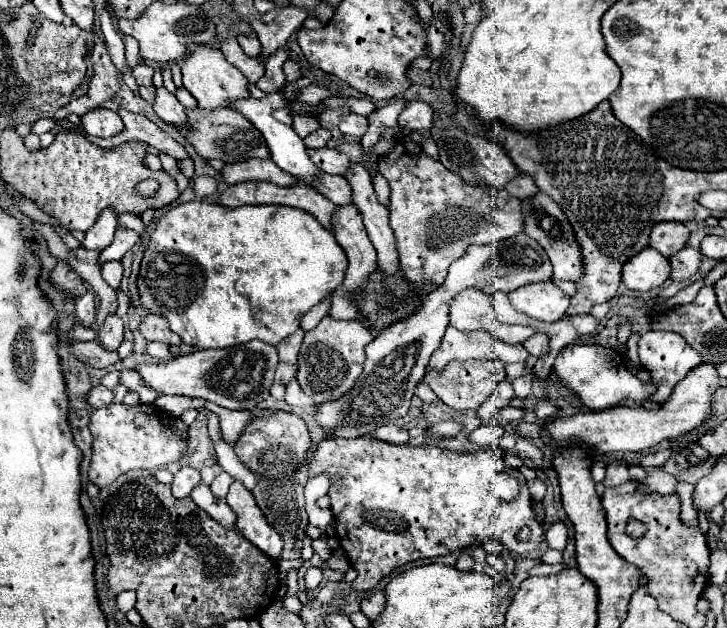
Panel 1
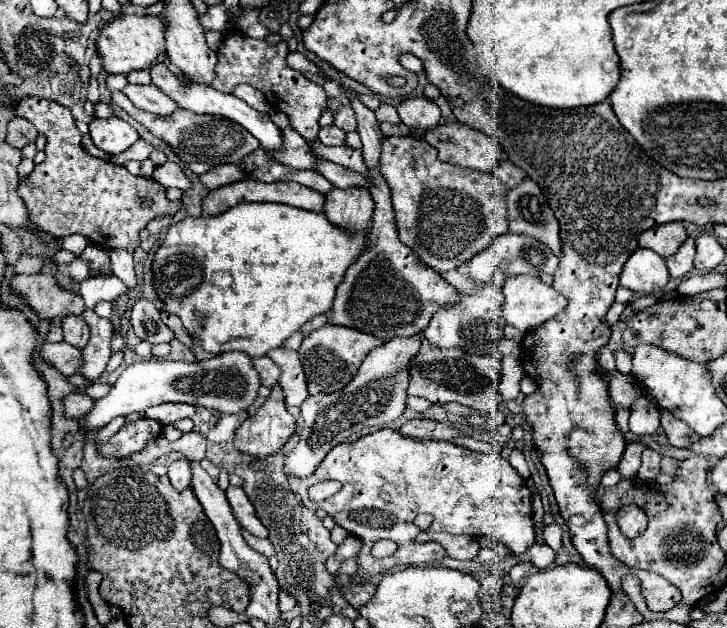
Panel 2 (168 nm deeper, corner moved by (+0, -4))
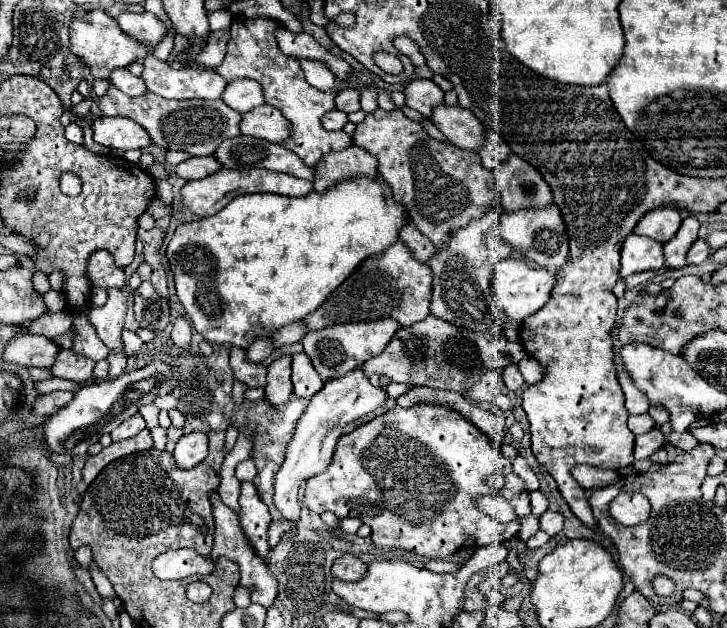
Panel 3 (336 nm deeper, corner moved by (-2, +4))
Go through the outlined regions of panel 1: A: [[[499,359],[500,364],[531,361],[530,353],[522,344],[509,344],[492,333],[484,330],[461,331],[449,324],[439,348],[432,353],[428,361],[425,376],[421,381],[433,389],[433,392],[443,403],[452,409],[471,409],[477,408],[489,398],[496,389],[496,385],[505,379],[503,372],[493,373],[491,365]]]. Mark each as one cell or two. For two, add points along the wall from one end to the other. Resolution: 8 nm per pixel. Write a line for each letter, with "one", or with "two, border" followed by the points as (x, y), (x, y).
A: two, border (494, 361), (476, 358), (456, 359), (451, 360), (440, 371), (427, 371)

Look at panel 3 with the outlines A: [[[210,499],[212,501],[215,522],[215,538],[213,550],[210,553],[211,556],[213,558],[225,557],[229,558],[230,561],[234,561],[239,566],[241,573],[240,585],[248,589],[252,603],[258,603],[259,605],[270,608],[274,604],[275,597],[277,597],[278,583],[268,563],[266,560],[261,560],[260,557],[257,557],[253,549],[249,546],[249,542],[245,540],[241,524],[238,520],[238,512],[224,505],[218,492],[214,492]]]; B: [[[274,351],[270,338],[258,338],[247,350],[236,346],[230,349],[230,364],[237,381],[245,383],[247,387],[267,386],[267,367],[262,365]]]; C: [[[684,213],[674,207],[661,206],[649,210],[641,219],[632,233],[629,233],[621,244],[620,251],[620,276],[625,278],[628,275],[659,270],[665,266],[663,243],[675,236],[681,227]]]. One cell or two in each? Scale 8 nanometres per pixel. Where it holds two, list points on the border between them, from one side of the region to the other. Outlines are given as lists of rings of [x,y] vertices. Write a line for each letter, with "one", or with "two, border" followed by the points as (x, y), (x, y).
A: one
B: two, border (245, 350), (244, 358), (246, 360), (261, 363)
C: two, border (632, 232), (650, 236), (662, 244)

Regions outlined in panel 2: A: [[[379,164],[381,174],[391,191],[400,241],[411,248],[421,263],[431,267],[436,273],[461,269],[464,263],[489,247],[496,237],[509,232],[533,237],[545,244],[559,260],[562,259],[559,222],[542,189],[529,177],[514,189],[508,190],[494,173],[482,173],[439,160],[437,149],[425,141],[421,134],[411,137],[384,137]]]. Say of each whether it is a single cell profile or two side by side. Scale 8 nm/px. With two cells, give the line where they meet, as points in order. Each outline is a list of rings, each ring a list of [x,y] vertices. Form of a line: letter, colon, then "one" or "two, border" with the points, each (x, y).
A: two, border (508, 190), (506, 193), (506, 218), (509, 231)

